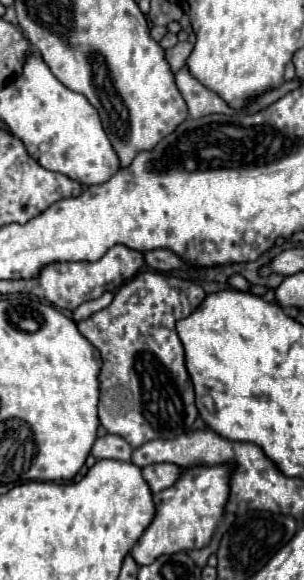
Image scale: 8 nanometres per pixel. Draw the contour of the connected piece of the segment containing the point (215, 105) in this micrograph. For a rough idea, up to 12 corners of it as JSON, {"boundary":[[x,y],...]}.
{"boundary":[[185,66],[175,84],[191,118],[235,114]]}

